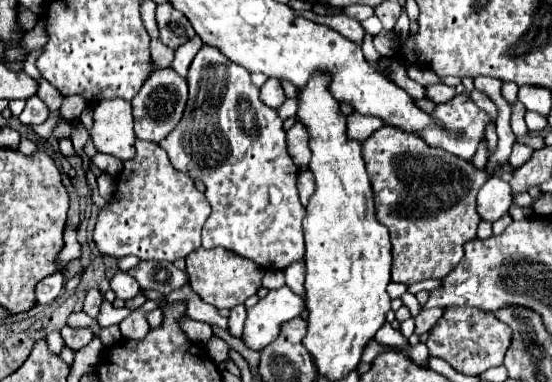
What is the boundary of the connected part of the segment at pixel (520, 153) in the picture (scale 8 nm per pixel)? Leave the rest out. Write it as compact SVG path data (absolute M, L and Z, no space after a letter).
M515 143L513 145L513 153L511 153L511 157L509 157L509 163L511 163L511 167L515 169L515 167L521 167L531 155L533 155L533 147L529 147L529 145L521 145L521 143Z

